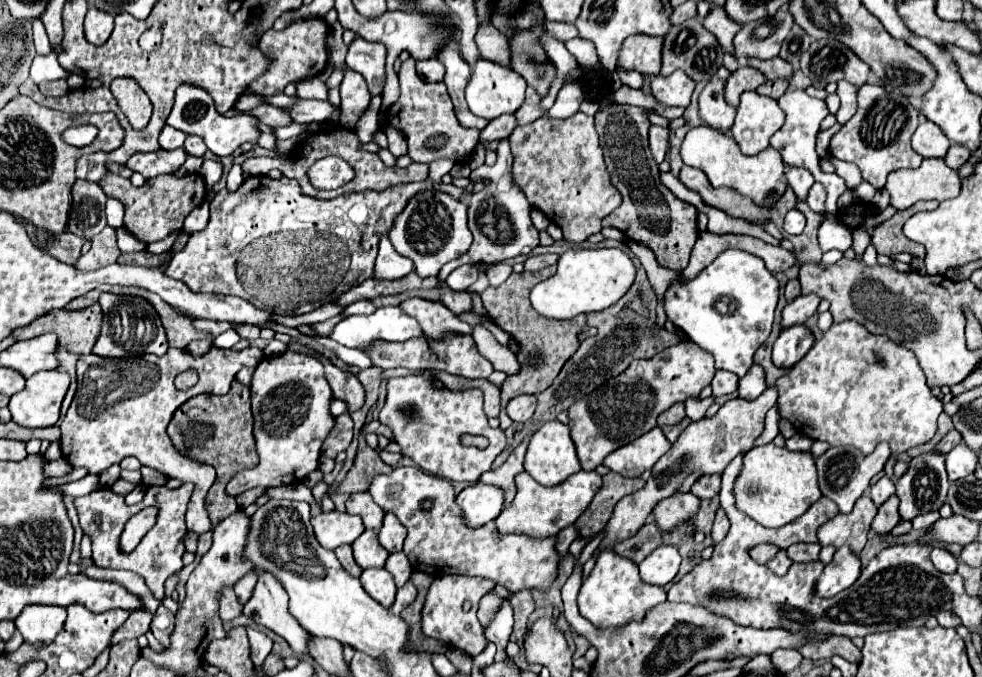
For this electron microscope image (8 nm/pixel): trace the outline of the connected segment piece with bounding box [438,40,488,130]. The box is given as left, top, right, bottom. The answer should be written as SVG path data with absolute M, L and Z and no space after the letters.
M450 40L446 44L446 48L442 48L442 56L438 56L438 60L446 66L446 76L444 76L444 84L448 86L448 94L452 98L454 104L454 112L458 122L464 128L476 128L476 130L484 130L488 120L482 120L478 116L474 116L468 110L466 98L464 98L464 90L468 86L468 80L472 76L472 68L462 60L462 56L458 56L458 46L456 40Z

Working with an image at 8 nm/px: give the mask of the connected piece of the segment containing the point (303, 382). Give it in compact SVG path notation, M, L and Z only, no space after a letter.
M286 350L282 356L262 358L252 374L250 390L260 464L238 472L228 482L226 492L230 496L238 496L256 486L272 488L302 482L306 474L318 470L322 440L334 426L334 416L330 414L332 396L324 378L324 364L314 356Z

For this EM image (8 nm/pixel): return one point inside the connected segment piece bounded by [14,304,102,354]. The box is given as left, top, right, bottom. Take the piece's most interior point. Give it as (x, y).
(77, 331)

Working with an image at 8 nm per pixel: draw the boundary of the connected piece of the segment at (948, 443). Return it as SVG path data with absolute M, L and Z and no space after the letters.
M950 430L950 432L934 446L934 452L938 452L938 454L948 454L956 444L960 444L960 436L958 436L958 432Z

